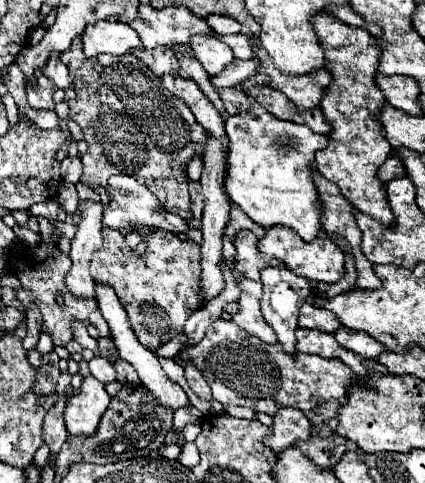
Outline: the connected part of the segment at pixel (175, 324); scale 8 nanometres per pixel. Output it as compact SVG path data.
M102 229L102 247L94 253L90 263L92 279L98 283L108 283L116 291L120 303L124 305L132 329L138 337L138 341L146 349L158 349L168 339L182 333L186 319L202 305L200 299L200 245L190 239L180 239L174 233L166 233L162 229L152 229L144 237L144 251L140 255L134 253L132 247L128 247L124 235L114 229Z

